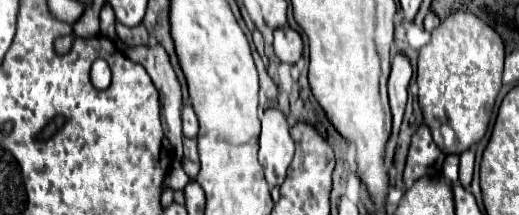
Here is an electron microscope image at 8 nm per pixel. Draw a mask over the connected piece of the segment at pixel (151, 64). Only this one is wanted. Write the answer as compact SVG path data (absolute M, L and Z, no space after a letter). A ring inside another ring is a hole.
M162 45L127 46L126 55L134 61L140 61L148 75L152 77L152 83L156 85L160 93L160 117L162 117L162 129L168 137L170 145L176 151L176 157L182 157L182 93L180 83L176 79L176 73L170 65L168 53L162 49Z

